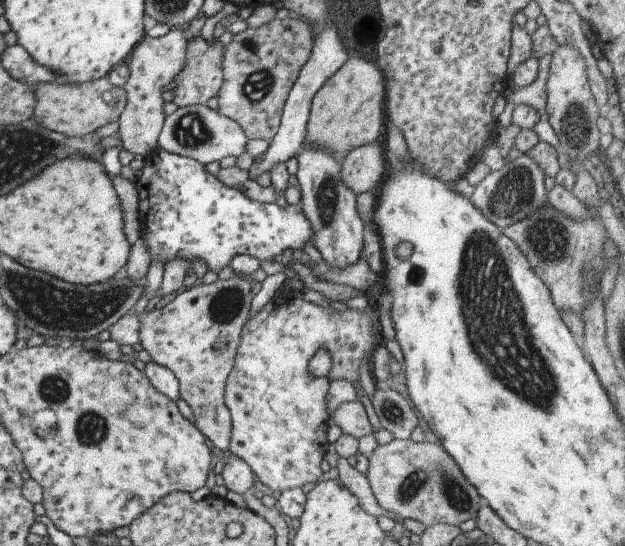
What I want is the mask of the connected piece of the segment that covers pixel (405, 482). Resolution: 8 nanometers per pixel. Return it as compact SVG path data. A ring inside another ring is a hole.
M394 438L377 447L368 456L369 467L365 476L379 506L402 519L412 519L431 525L454 525L477 517L477 511L488 505L477 489L463 477L451 455L439 444L413 439Z

